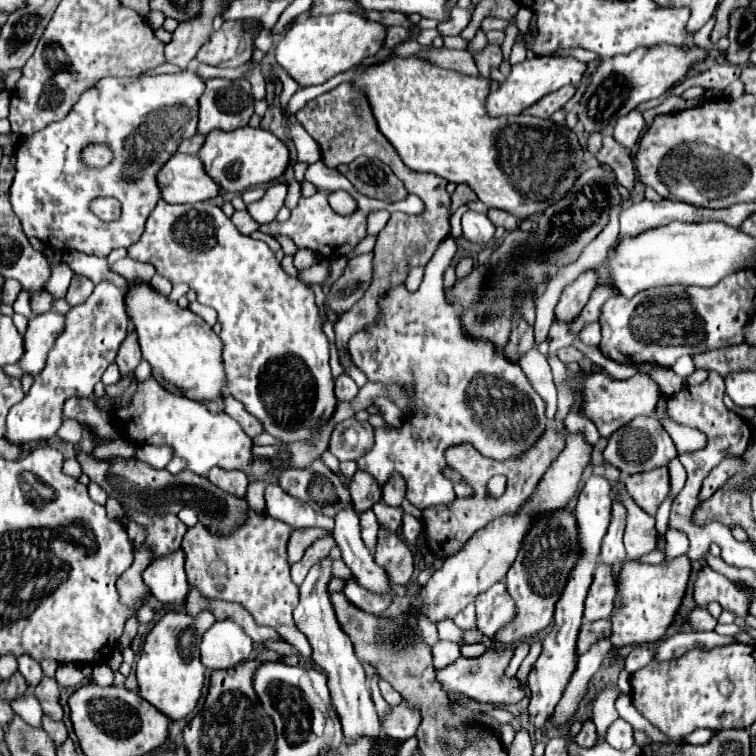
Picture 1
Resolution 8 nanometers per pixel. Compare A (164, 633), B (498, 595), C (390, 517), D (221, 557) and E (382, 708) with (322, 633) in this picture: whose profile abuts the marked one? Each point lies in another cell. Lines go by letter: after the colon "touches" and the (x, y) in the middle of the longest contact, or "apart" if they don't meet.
A: apart
B: apart
C: apart
D: touches (298, 627)
E: touches (373, 703)

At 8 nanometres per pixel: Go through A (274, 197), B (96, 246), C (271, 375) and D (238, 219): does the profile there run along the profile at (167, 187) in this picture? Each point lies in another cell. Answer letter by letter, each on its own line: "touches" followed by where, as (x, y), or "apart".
A: apart
B: touches (161, 170)
C: touches (184, 203)
D: apart

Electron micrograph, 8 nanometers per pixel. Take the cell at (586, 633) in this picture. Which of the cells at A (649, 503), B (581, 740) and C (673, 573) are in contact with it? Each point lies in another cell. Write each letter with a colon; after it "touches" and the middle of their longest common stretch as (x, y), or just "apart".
A: apart
B: apart
C: touches (611, 628)

